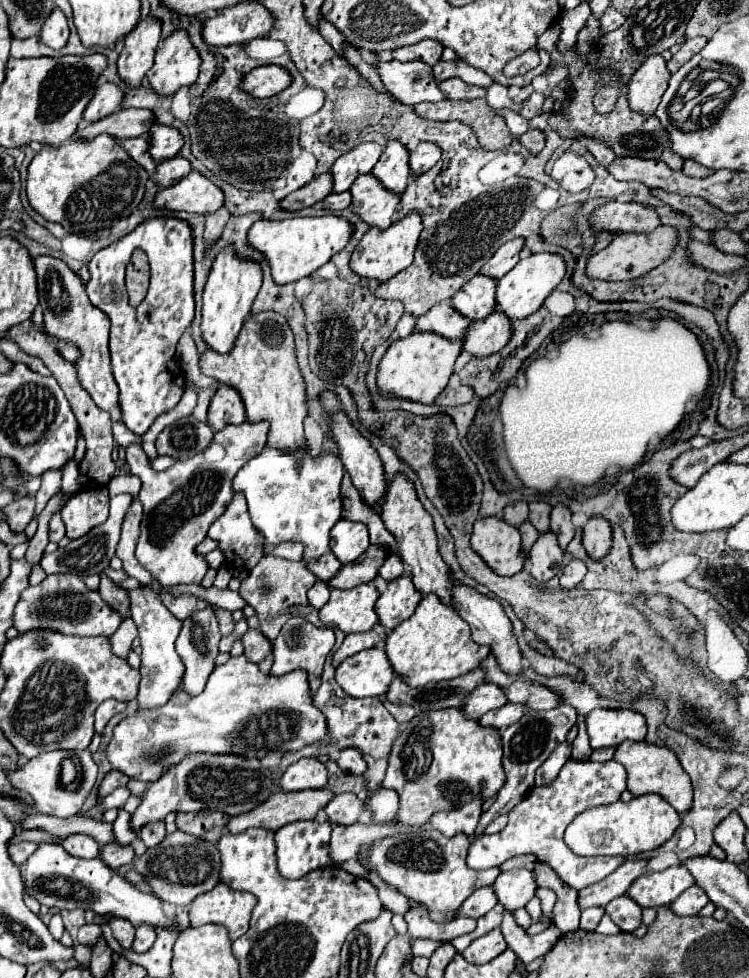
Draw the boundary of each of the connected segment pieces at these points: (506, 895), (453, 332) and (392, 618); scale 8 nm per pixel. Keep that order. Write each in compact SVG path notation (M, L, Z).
M512 869L512 871L500 873L498 879L492 883L492 889L498 903L504 905L504 909L516 911L534 897L536 879L532 871Z
M442 301L442 303L436 303L426 315L420 315L416 319L414 331L432 331L430 327L434 327L432 333L454 341L454 339L462 339L464 337L468 325L470 325L470 319L462 317L460 313L456 313L450 307L450 303Z
M400 575L398 579L390 581L388 589L376 601L376 613L378 613L380 625L384 625L386 631L392 631L406 617L414 613L420 599L422 595L412 585L410 575Z

